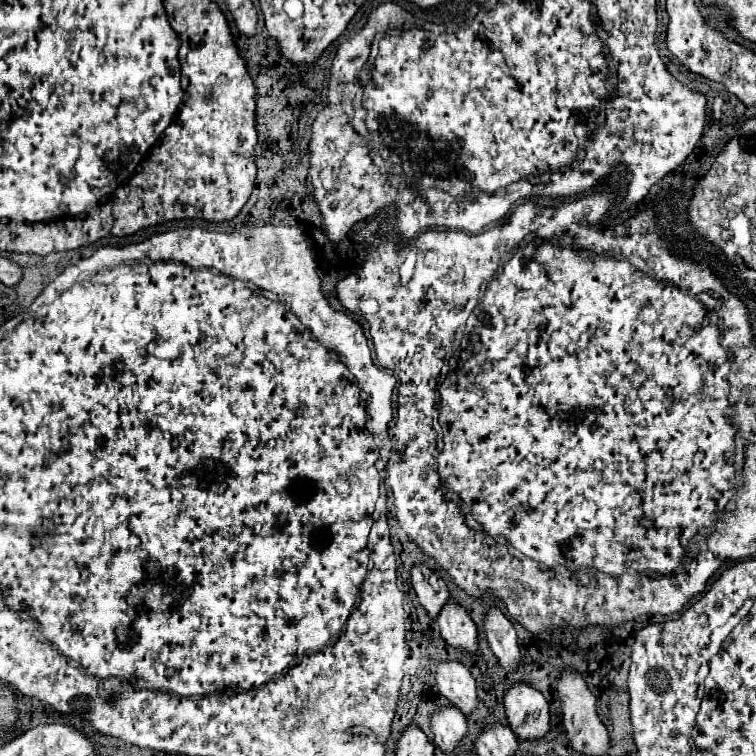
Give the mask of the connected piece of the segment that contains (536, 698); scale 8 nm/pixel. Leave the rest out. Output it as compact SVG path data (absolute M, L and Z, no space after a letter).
M515 683L505 693L509 727L521 741L543 739L549 733L549 703L527 683Z

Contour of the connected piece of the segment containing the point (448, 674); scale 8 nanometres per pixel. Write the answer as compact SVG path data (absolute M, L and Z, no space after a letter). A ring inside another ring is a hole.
M443 661L437 665L437 687L451 705L455 705L463 715L471 715L479 703L475 679L471 671L459 661Z

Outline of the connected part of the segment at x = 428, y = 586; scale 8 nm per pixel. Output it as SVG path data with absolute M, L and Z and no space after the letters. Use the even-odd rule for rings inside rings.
M417 565L411 571L411 585L419 597L419 603L423 609L427 609L427 615L431 619L437 619L439 611L449 601L449 591L439 573L431 571L427 565Z

